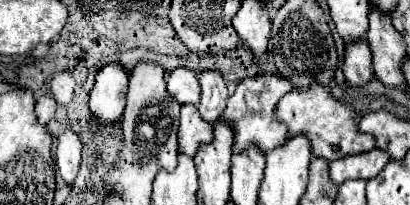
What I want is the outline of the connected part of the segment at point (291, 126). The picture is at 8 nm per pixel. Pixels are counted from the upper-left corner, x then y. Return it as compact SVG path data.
M316 84L308 90L292 90L284 94L276 106L276 116L286 122L288 126L288 138L298 134L308 134L312 144L312 154L326 158L326 160L338 160L348 154L360 154L376 148L376 140L372 134L360 134L356 112L350 104L344 104L336 100L324 86Z

